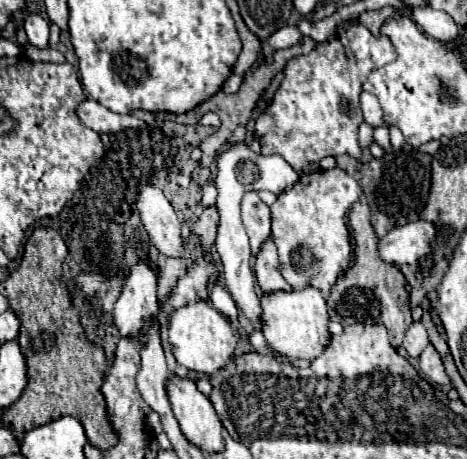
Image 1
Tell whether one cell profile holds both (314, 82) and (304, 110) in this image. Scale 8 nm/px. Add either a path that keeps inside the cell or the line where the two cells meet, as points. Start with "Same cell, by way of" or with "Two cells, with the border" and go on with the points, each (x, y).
Same cell, by way of (313, 104)

